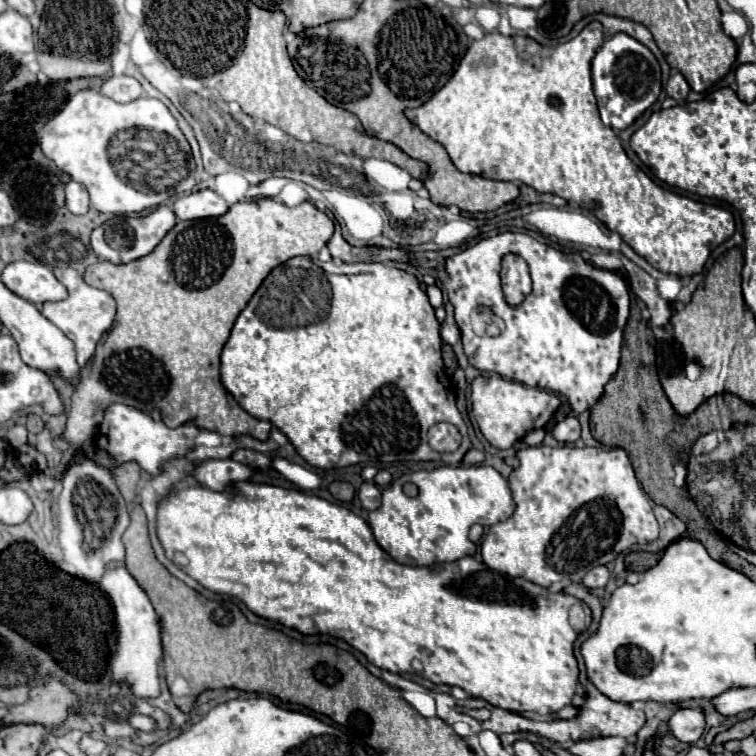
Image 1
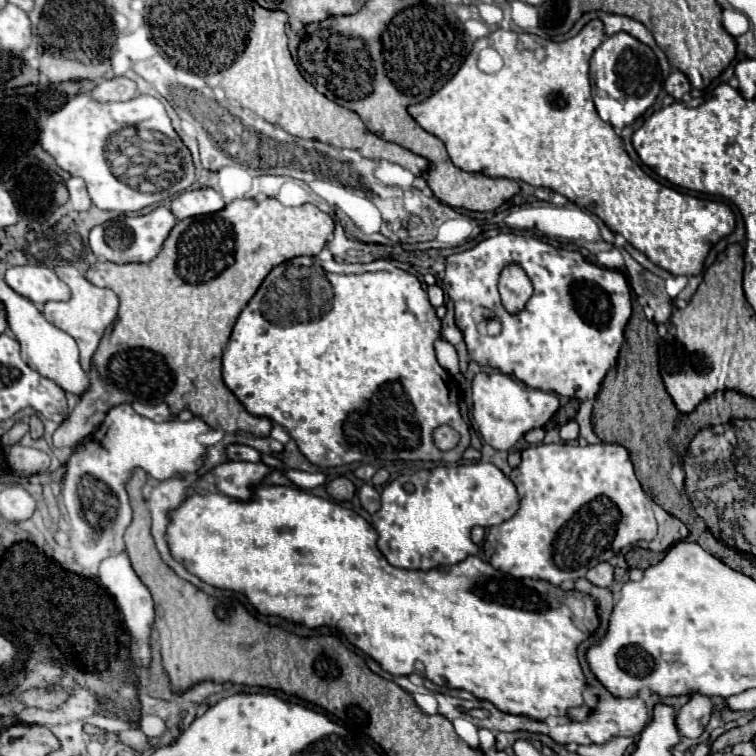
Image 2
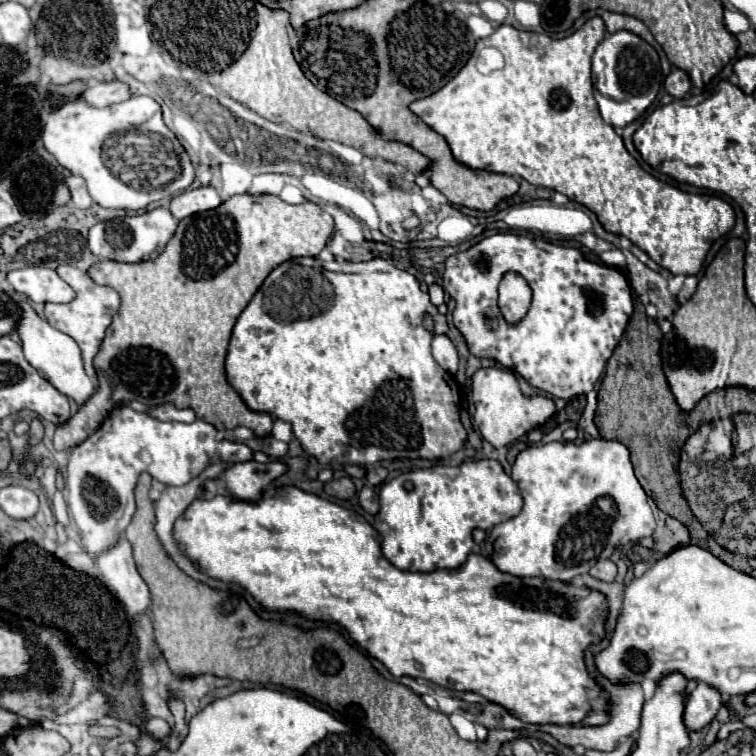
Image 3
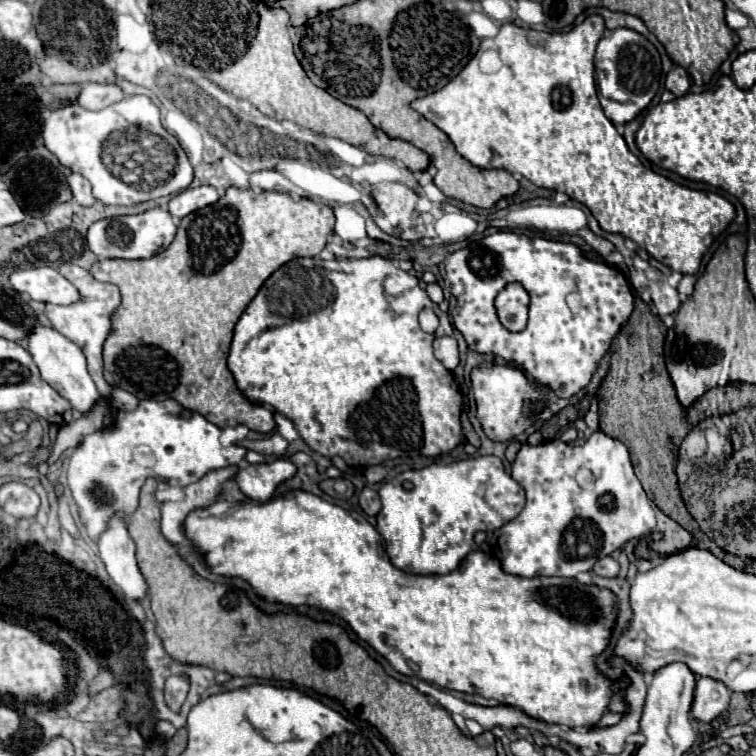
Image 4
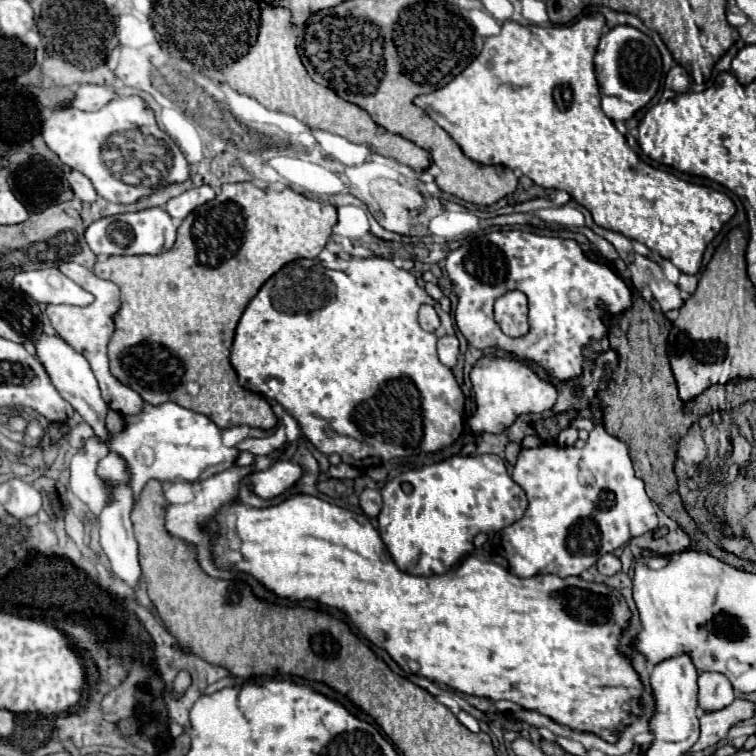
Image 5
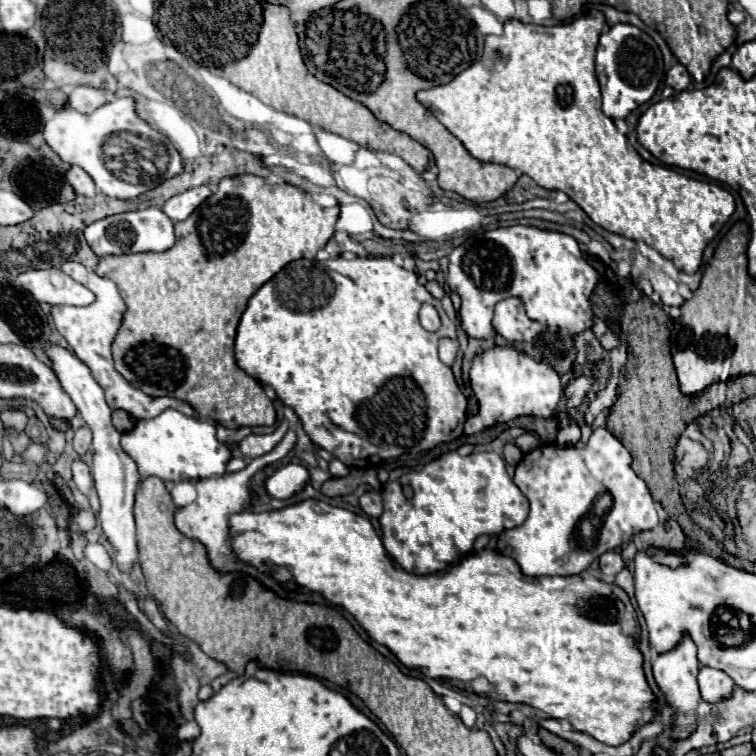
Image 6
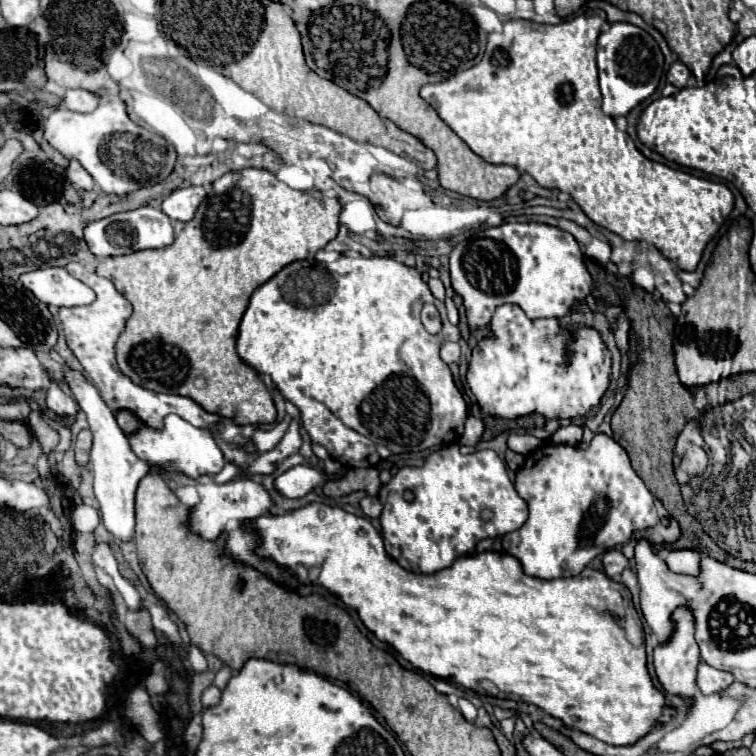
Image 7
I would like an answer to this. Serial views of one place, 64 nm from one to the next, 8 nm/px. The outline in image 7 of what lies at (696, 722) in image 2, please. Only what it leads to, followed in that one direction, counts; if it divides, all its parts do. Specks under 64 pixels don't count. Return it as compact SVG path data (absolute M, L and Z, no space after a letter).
M700 662L700 666L698 666L698 688L704 696L726 690L732 682L734 682L734 676L730 676L728 672L712 668L706 662Z

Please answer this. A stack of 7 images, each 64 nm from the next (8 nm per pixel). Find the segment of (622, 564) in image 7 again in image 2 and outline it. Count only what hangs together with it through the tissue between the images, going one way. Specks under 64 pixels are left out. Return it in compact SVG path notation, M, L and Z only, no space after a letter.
M602 562L590 568L590 572L586 574L586 580L592 582L594 586L610 586L614 580L614 568L608 562Z

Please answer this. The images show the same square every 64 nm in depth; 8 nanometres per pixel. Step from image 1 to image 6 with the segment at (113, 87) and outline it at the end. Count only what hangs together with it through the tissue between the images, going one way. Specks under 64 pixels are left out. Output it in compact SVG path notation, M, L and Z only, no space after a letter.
M76 86L70 96L68 96L68 104L84 114L94 112L96 108L100 108L102 104L106 104L110 100L110 94L106 90L100 88L92 88L92 86Z

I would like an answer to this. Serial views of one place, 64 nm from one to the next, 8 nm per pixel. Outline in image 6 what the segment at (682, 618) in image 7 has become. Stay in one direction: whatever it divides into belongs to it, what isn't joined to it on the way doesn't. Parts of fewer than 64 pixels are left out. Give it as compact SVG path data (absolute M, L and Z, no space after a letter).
M684 636L682 638L682 644L678 644L678 648L670 650L670 652L664 652L662 656L658 656L654 660L654 666L652 666L652 674L654 674L654 680L658 684L658 688L662 690L664 698L666 698L666 704L674 710L674 720L670 722L670 726L666 728L668 732L668 738L672 742L678 742L678 740L684 740L688 738L694 728L696 728L696 708L698 708L698 702L700 702L700 692L698 692L698 684L696 684L696 676L698 676L698 658L696 658L696 648L694 648L694 642Z

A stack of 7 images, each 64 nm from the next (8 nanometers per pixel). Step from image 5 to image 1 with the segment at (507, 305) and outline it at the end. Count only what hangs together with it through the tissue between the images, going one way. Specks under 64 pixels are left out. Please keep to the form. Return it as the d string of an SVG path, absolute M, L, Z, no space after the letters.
M506 254L502 258L502 290L510 304L520 304L530 292L530 274L528 264L518 254Z

